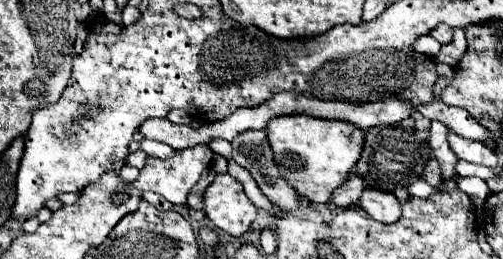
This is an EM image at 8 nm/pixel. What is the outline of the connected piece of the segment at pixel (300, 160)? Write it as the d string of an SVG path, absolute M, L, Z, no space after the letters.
M305 113L271 119L267 125L267 137L279 171L291 181L295 191L311 203L327 203L331 199L333 191L347 181L365 143L365 131L349 121L321 119Z

